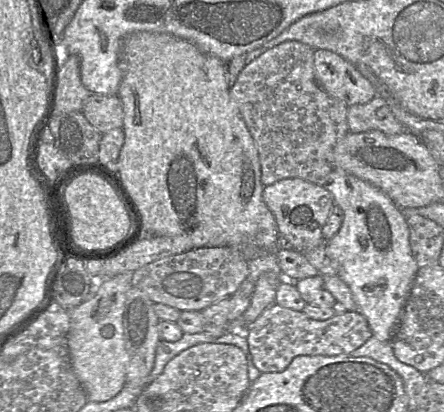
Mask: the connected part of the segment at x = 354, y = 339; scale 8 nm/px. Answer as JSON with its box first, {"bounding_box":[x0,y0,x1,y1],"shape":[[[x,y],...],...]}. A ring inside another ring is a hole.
{"bounding_box":[244,304,373,373],"shape":[[[277,304],[268,307],[252,324],[245,327],[244,334],[253,363],[261,373],[280,373],[299,356],[348,355],[373,336],[367,319],[359,312],[347,311],[327,320],[313,320],[303,312]]]}

